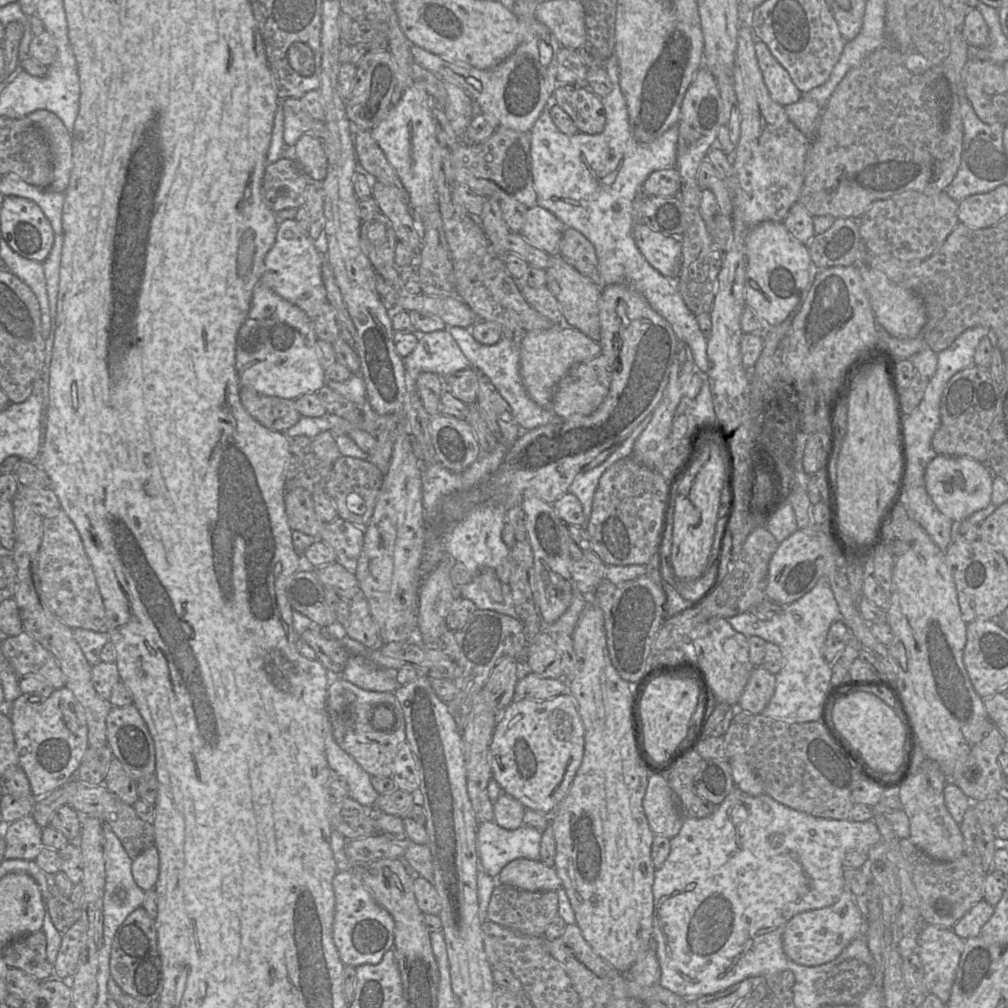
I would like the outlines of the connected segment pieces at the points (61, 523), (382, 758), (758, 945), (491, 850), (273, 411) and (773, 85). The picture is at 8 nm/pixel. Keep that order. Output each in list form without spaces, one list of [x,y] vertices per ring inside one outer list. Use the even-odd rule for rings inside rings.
[[[61,508],[51,517],[43,518],[43,537],[35,559],[35,587],[42,604],[69,628],[108,631],[107,615],[92,564],[77,528]]]
[[[329,674],[326,709],[333,737],[340,747],[369,775],[391,778],[397,747],[406,741],[403,712],[394,693],[365,690],[339,674]],[[377,704],[383,704],[394,712],[397,721],[391,729],[377,730],[371,725],[368,712]]]
[[[737,787],[729,793],[724,801],[716,807],[715,812],[705,818],[684,817],[680,832],[670,839],[671,850],[666,861],[656,870],[653,883],[653,940],[656,943],[656,955],[661,974],[659,985],[684,998],[697,998],[720,992],[733,984],[749,977],[771,975],[784,970],[792,970],[790,959],[783,948],[783,932],[788,921],[795,915],[828,907],[838,901],[844,891],[843,859],[848,851],[868,851],[881,841],[881,835],[873,820],[856,822],[847,820],[832,820],[815,817],[789,808],[767,794],[750,796]]]
[[[494,821],[479,822],[476,841],[480,869],[497,879],[501,870],[515,859],[540,861],[541,839],[542,832],[534,827],[522,825],[515,830],[507,830],[498,826]]]
[[[241,387],[240,400],[247,413],[268,429],[286,432],[301,418],[292,399],[267,396]]]
[[[756,41],[755,53],[765,85],[772,99],[783,107],[799,101],[802,92],[765,43]]]

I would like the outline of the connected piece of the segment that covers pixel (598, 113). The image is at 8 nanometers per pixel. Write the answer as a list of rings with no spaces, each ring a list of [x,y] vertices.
[[[558,85],[552,101],[570,116],[579,132],[594,135],[603,131],[606,116],[602,98],[589,87]]]

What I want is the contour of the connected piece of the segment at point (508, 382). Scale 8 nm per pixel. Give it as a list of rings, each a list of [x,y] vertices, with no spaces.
[[[446,327],[457,345],[469,361],[470,367],[486,376],[502,398],[509,404],[521,430],[530,431],[542,426],[562,421],[550,409],[540,407],[528,395],[520,375],[520,347],[509,339],[502,337],[495,345],[484,345],[477,342],[470,329]]]

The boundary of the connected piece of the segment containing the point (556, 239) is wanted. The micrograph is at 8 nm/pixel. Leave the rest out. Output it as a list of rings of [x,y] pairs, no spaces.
[[[536,205],[528,209],[519,234],[532,246],[553,257],[559,253],[565,228],[555,215]]]

